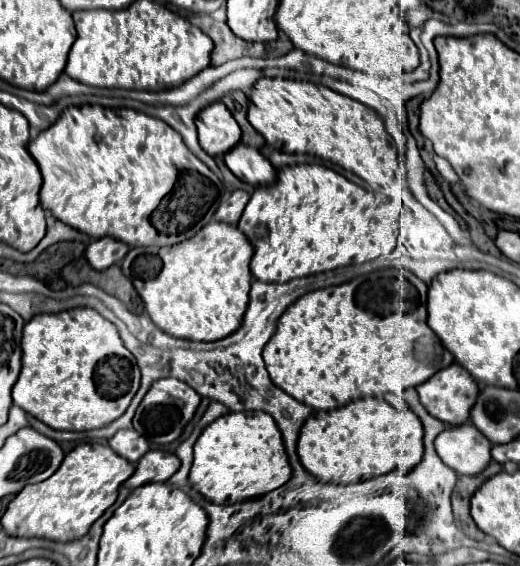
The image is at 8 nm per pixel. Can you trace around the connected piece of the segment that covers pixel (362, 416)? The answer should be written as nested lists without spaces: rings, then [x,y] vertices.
[[[360,398],[356,402],[350,402],[348,406],[342,406],[340,410],[314,412],[308,418],[308,422],[304,422],[298,438],[298,456],[302,466],[320,482],[332,482],[332,484],[354,484],[360,480],[370,480],[394,468],[402,468],[410,472],[422,460],[422,454],[424,454],[424,444],[422,444],[420,418],[412,410],[410,410],[410,418],[402,416],[392,404],[388,404],[382,398]]]

